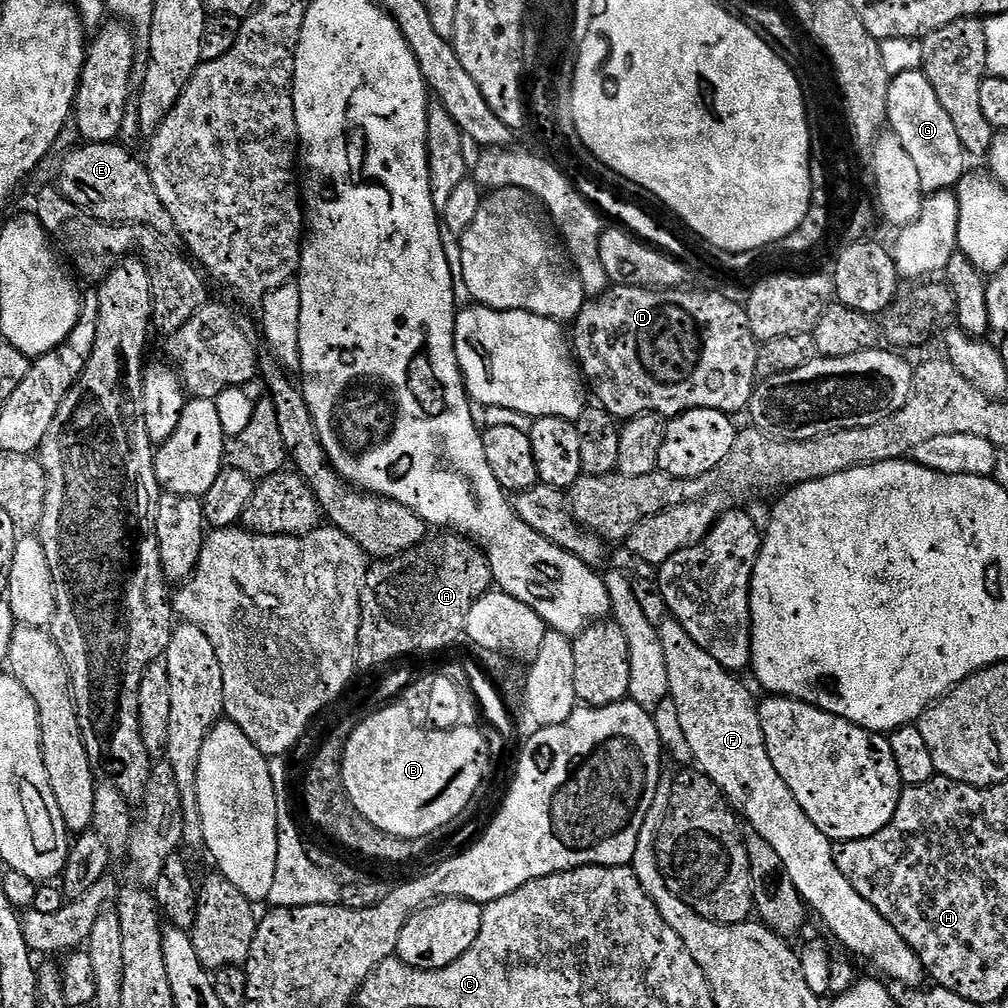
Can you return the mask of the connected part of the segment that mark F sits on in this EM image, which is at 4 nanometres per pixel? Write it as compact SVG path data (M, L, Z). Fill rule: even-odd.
M665 618L659 621L658 629L669 672L670 703L676 707L676 720L696 759L695 767L720 787L742 816L744 811L743 819L752 823L751 831L764 836L766 842L778 850L778 858L782 858L782 866L786 866L786 874L790 874L805 905L824 919L825 926L850 951L865 956L881 968L889 981L897 980L908 984L904 986L909 989L919 989L925 983L926 973L918 954L904 941L902 934L854 890L846 874L838 870L833 841L806 818L802 806L798 806L792 791L782 782L778 770L774 770L774 762L770 762L766 750L757 701L752 701L751 694L736 681L739 679L710 658L678 621Z

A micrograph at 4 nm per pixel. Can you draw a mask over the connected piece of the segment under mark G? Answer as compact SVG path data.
M923 70L907 72L891 77L888 85L887 127L906 146L906 154L914 160L918 178L922 178L922 192L946 192L955 189L966 171L966 153L958 133L954 130L953 119L946 114L945 107L938 102L930 78Z

